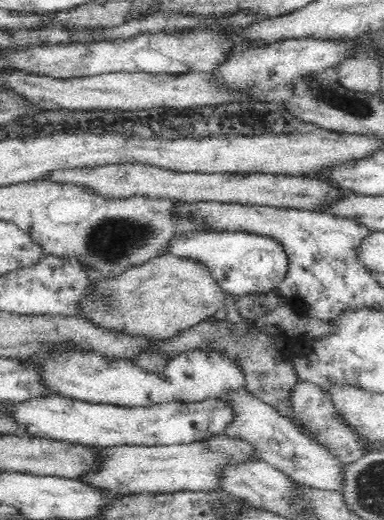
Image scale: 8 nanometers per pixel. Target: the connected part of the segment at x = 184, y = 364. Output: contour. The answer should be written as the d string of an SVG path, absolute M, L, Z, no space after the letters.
M44 342L35 353L29 354L20 365L34 365L36 375L39 375L40 385L48 392L57 396L71 398L91 403L113 404L127 407L151 406L167 401L203 401L227 394L228 390L239 390L245 386L246 374L241 362L230 357L226 350L219 350L217 346L196 346L195 349L184 350L170 359L162 374L144 372L131 360L119 357L107 357L98 349L81 348L81 345L70 345L70 342Z

